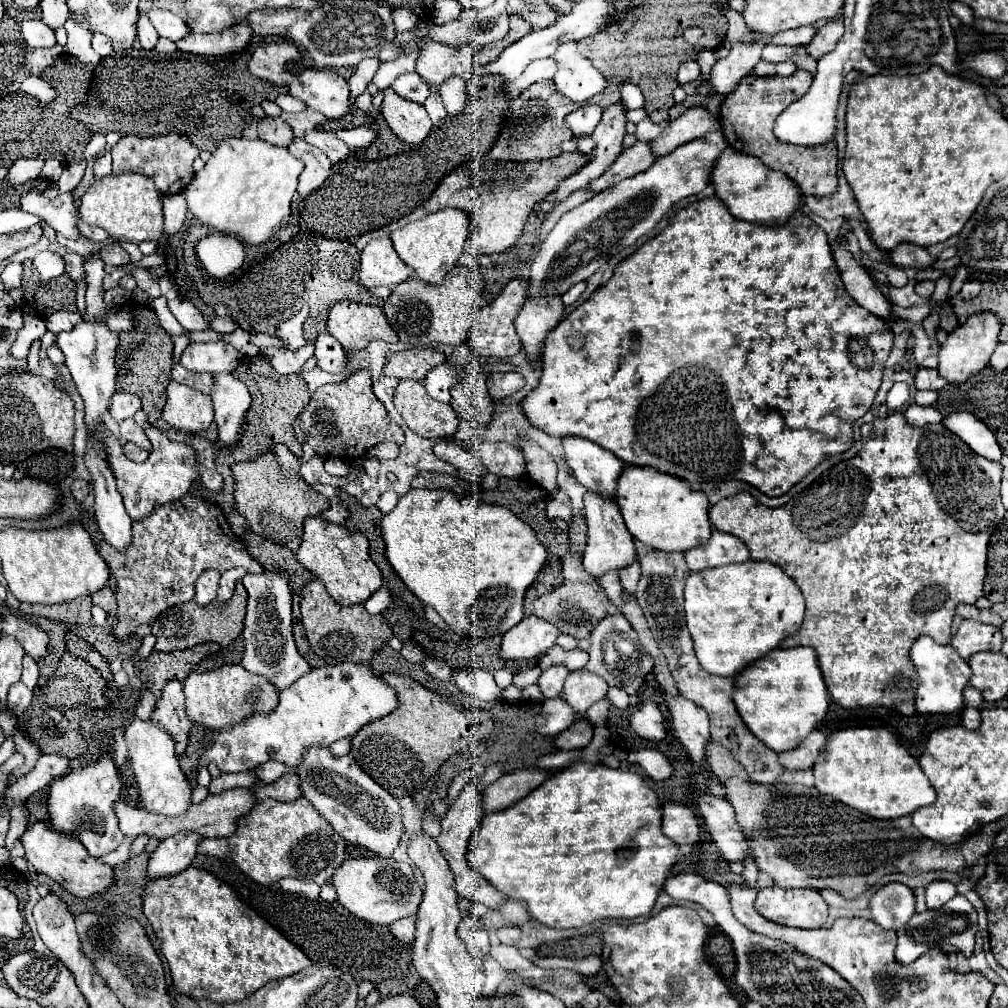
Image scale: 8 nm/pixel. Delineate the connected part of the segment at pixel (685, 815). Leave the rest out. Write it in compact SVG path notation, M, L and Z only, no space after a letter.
M664 802L662 832L674 842L684 842L680 848L684 854L690 854L698 842L698 820L694 812L682 802Z

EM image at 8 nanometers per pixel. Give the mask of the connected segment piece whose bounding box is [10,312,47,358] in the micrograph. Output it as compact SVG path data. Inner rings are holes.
M24 312L24 326L20 328L14 344L10 346L10 354L14 354L14 358L26 358L30 344L32 344L34 340L42 338L46 331L46 325L40 318L28 316L28 314Z

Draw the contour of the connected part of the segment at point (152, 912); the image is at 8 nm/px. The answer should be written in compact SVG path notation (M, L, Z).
M190 866L178 876L146 880L142 900L144 914L162 942L176 990L192 998L208 998L218 1004L238 1002L266 982L312 964L298 946L248 908L226 882L206 870Z

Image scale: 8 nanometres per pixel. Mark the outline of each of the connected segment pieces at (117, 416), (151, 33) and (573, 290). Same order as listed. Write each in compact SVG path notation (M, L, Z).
M116 392L112 398L112 406L110 406L110 416L116 422L122 422L126 418L134 418L134 414L140 410L142 402L138 394L130 394L130 392Z
M146 16L138 18L138 40L144 50L152 50L158 42L158 32L154 30L154 26L150 24L150 20Z
M582 281L571 287L562 297L564 306L574 303L587 287L586 281Z

